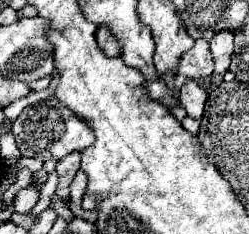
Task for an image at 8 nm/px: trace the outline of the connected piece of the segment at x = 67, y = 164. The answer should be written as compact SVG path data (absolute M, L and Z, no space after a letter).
M80 153L74 155L66 155L66 159L60 159L56 163L56 175L58 175L58 185L56 185L56 195L62 197L64 201L68 201L68 193L70 193L70 183L76 175L76 171L80 169Z

